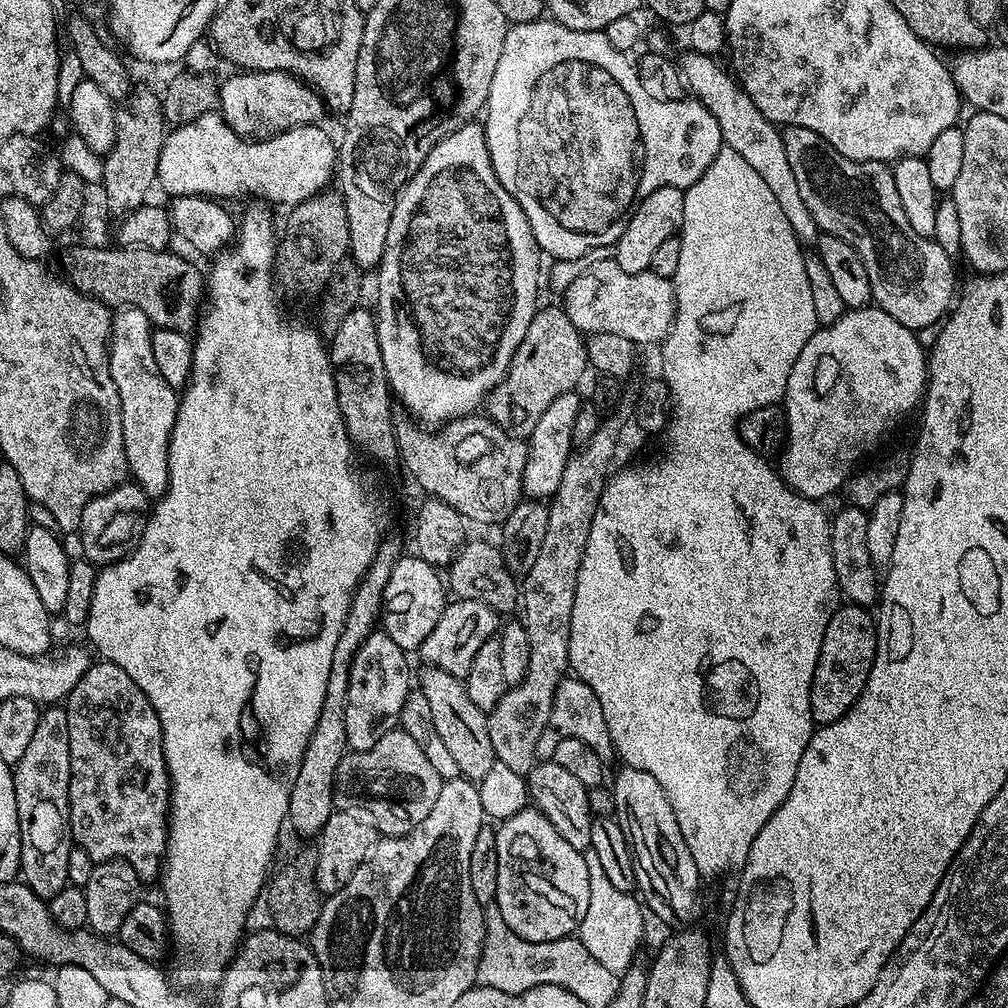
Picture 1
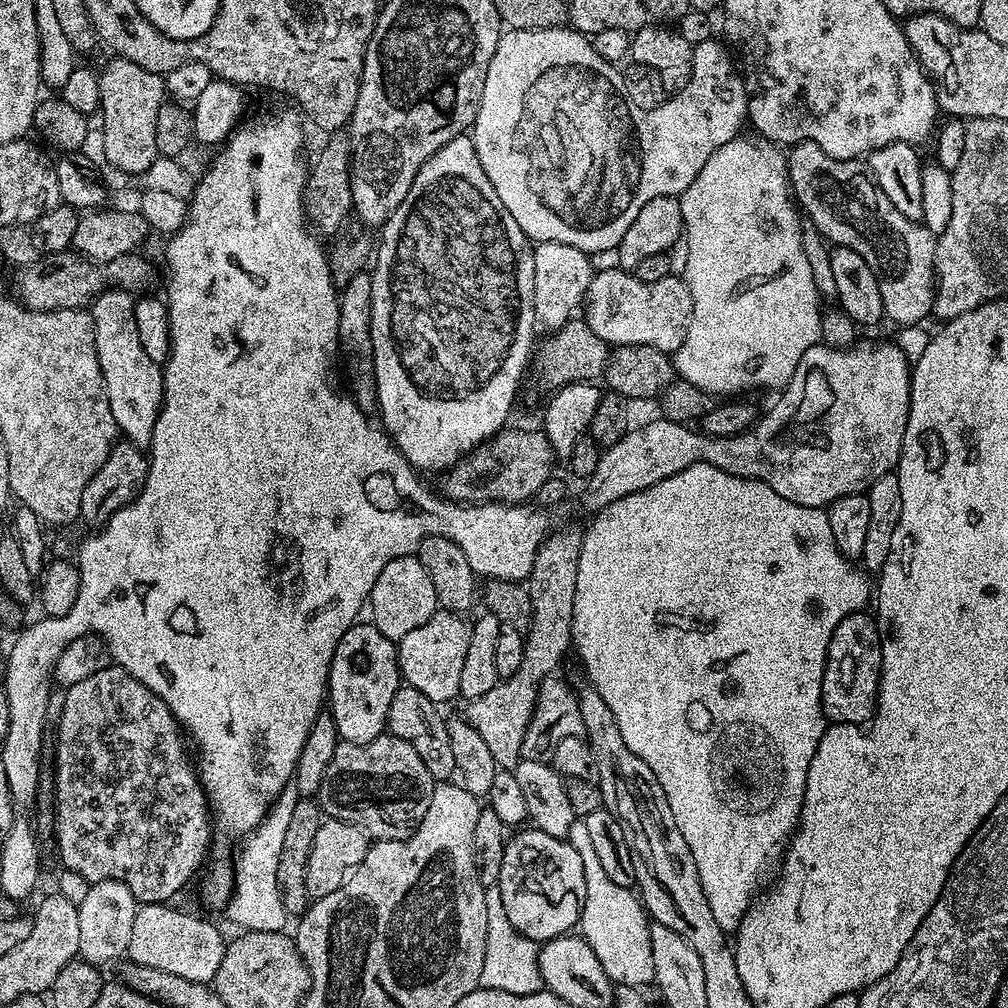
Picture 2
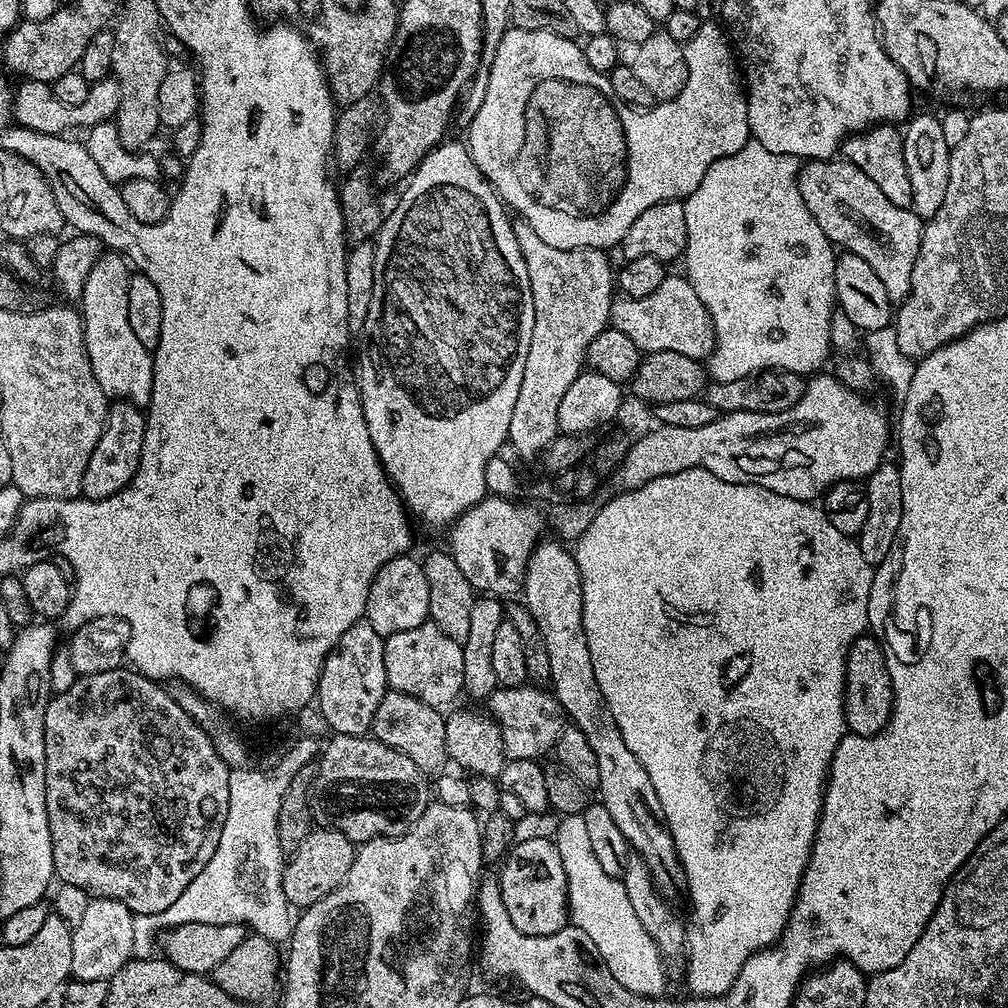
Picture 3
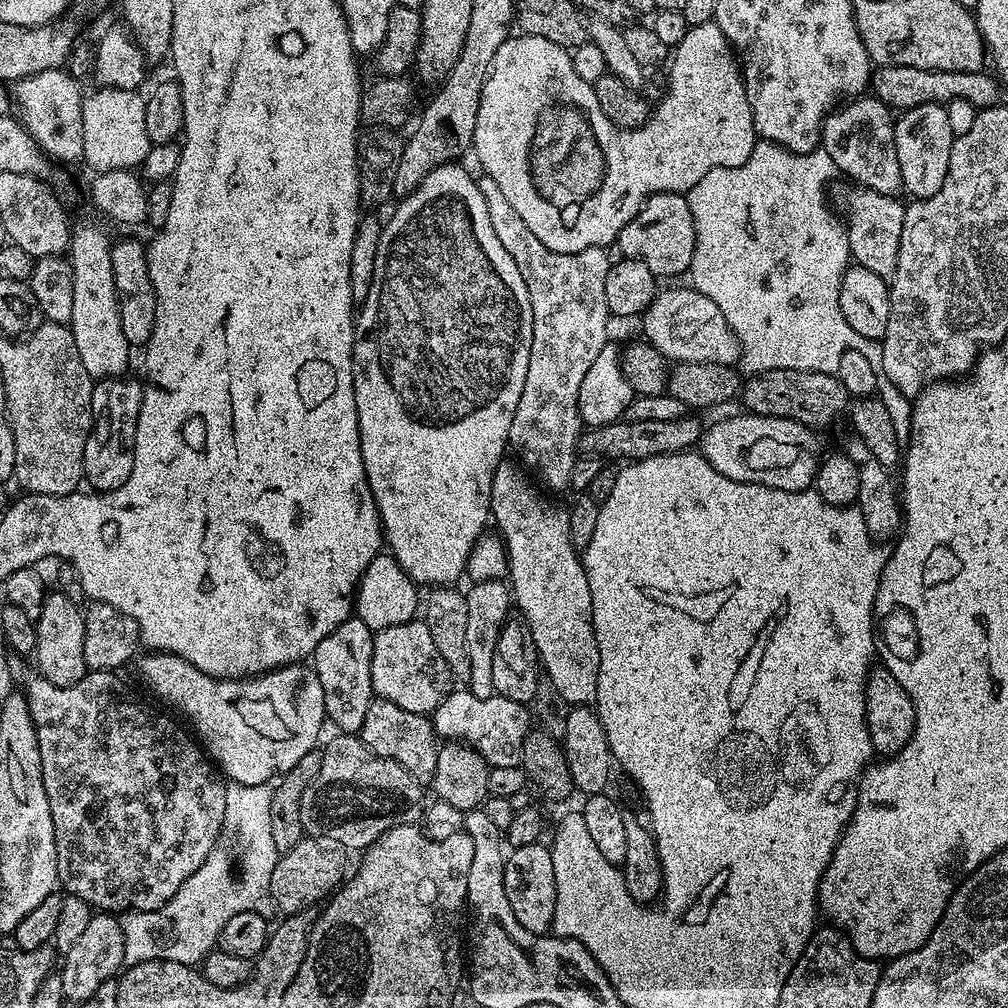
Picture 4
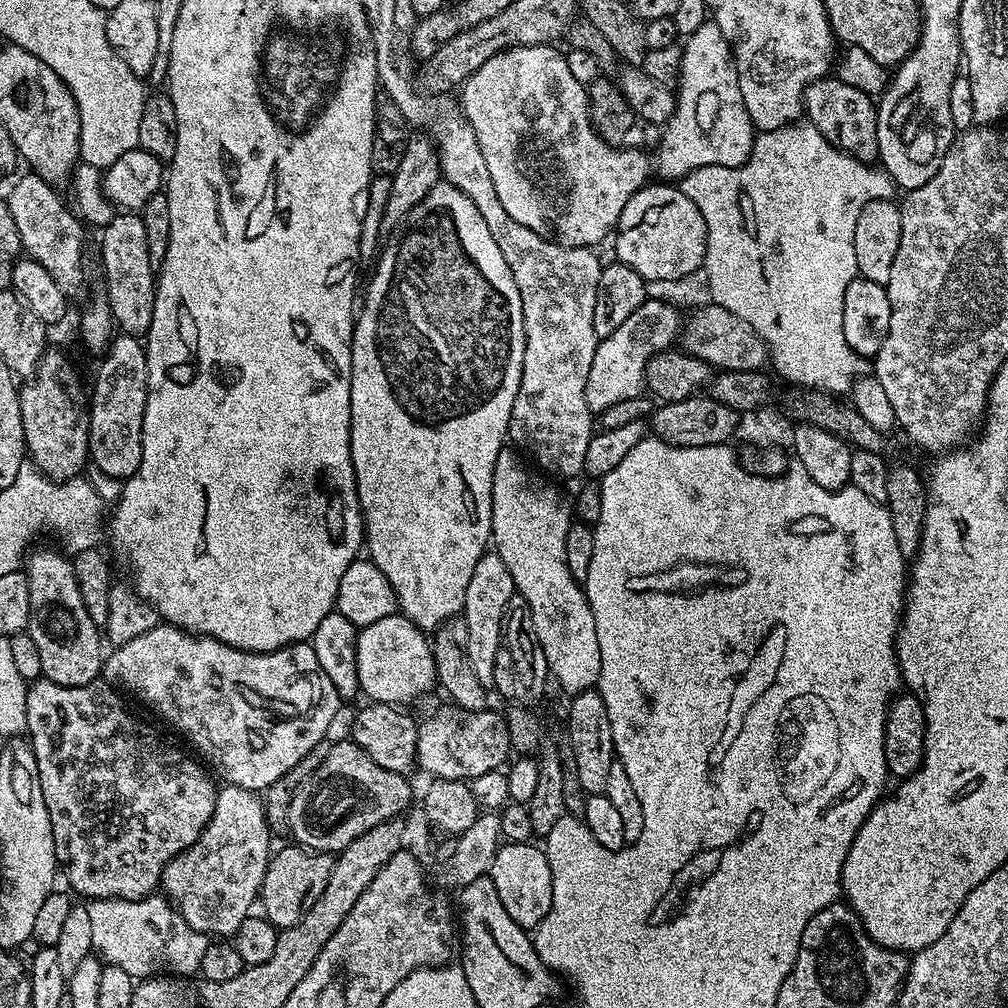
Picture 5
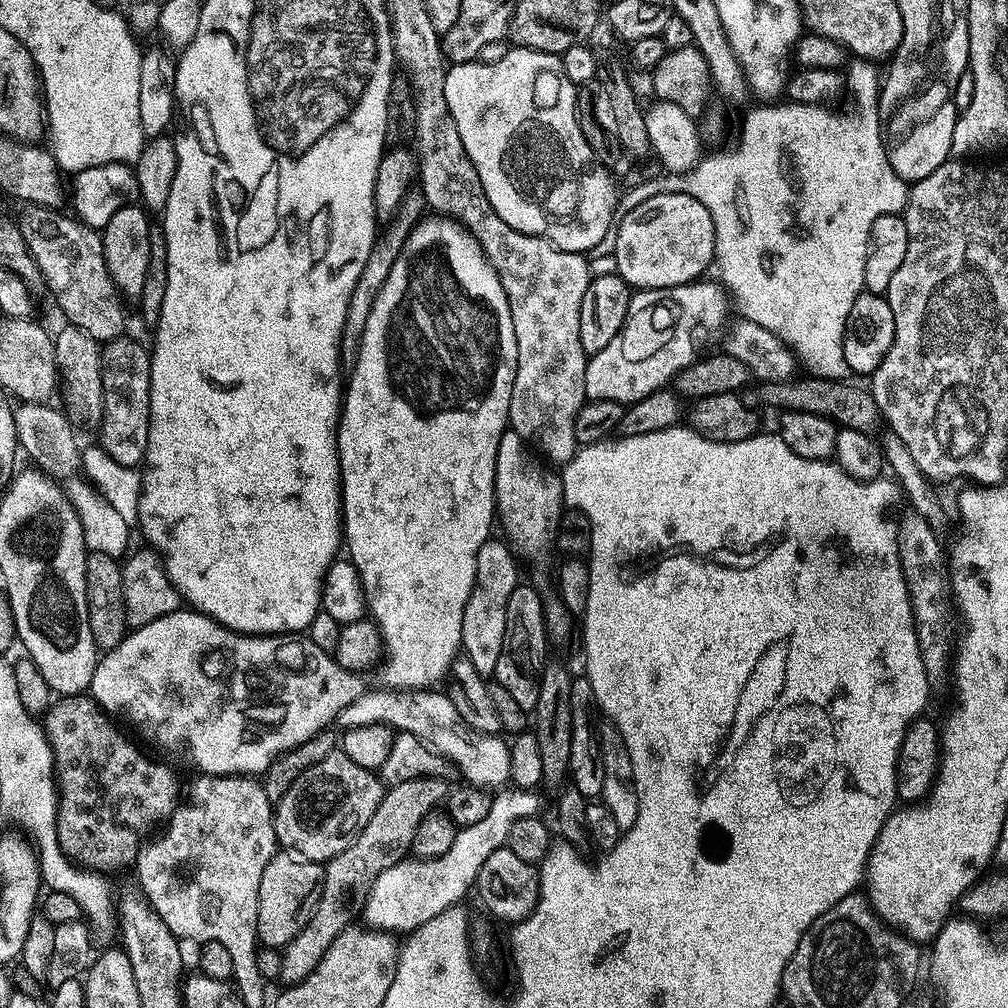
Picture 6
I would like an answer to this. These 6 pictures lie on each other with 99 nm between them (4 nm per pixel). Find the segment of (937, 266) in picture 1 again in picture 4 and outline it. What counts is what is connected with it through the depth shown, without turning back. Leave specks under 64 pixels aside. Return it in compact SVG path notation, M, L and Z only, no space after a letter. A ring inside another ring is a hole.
M852 186L848 192L848 216L846 215L846 227L848 230L848 250L851 259L859 267L866 270L874 270L874 274L890 278L898 266L898 250L902 238L902 222L904 221L905 205L899 204L896 196L878 194L869 188Z

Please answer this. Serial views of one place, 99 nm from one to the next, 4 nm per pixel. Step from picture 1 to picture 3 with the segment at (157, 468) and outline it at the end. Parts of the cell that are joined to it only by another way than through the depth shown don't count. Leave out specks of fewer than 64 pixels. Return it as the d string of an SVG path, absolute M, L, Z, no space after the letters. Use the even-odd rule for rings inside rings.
M101 251L86 276L78 311L84 321L90 370L94 370L94 378L98 378L98 386L102 386L104 395L112 400L128 400L137 406L147 406L152 393L152 352L138 342L129 323L129 277L129 265L119 252Z

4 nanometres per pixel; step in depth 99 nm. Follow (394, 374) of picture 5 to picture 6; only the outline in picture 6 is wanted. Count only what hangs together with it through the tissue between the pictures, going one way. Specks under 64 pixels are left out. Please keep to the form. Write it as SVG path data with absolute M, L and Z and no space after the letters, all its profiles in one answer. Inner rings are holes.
M441 214L425 215L410 238L406 238L402 254L398 254L398 259L390 269L390 278L386 278L378 298L374 298L370 318L366 318L360 353L350 368L352 377L346 380L340 409L340 427L336 430L336 445L340 455L340 495L344 513L342 540L346 545L347 559L356 567L364 587L367 611L378 625L386 647L386 660L389 660L387 683L397 690L428 688L435 685L432 684L435 680L443 681L461 651L462 614L474 586L478 550L493 535L498 442L509 427L510 394L514 390L517 366L518 342L514 336L514 318L510 314L508 295L479 241L459 220Z

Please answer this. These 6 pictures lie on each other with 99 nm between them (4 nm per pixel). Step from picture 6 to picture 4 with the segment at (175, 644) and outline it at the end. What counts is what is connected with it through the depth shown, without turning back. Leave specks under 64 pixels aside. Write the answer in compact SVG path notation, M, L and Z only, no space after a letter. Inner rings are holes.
M152 650L144 655L148 656L140 660L141 678L152 687L154 695L161 696L170 707L177 708L192 723L191 731L195 739L231 783L246 786L268 784L289 772L306 753L317 747L315 732L323 730L326 717L323 713L322 682L315 680L315 667L301 662L273 668L271 672L261 672L258 676L223 680L221 676L206 674L173 652Z

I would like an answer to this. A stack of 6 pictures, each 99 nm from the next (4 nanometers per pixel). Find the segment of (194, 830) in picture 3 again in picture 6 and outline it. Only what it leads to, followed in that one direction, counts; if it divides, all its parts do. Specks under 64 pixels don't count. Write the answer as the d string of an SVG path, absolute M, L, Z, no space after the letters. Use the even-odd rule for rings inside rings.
M88 694L60 696L42 716L42 727L48 745L52 747L52 767L56 773L56 829L60 848L73 865L101 874L131 869L145 843L144 835L151 828L159 829L176 811L181 799L179 778L166 765L140 752L138 745L131 744L116 729L115 722Z

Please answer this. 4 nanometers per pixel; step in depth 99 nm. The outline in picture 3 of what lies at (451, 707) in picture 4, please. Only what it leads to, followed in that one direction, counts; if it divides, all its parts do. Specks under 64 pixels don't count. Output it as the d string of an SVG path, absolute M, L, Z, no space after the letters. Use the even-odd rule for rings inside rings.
M523 684L520 688L497 687L486 701L487 711L500 726L504 754L508 760L539 761L553 751L566 727L566 713L547 687Z

